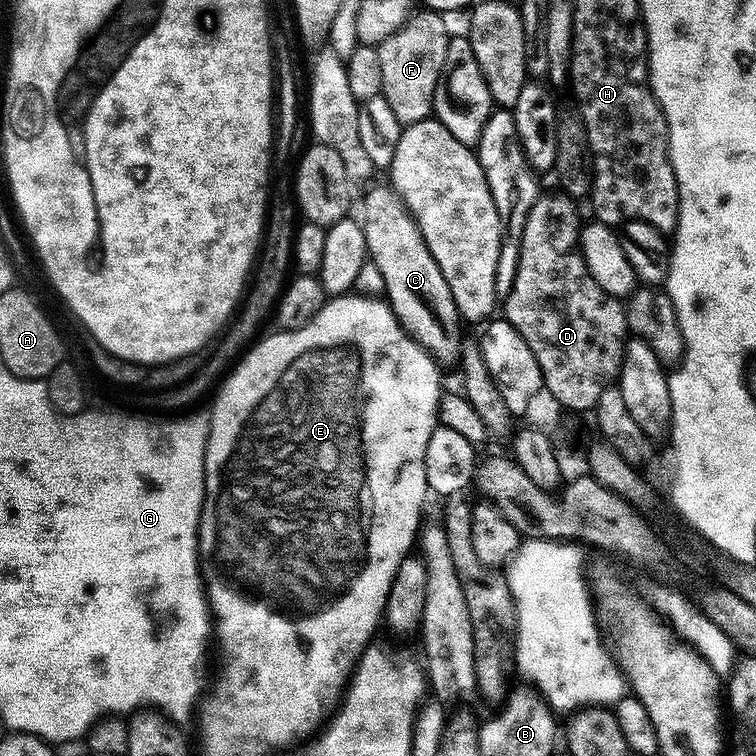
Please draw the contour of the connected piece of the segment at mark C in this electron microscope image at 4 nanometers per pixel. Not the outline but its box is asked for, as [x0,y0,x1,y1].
[362,187,462,365]

